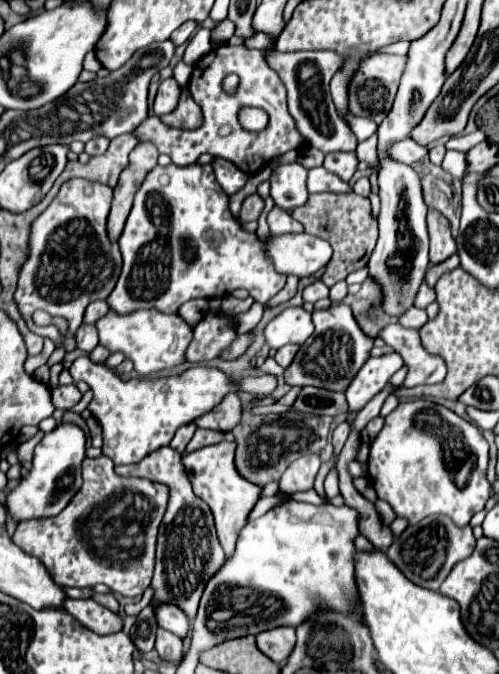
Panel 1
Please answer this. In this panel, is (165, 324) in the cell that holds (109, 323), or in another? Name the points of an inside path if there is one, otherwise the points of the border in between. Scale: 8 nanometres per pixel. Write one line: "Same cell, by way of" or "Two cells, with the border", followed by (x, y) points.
Same cell, by way of (161, 328)

